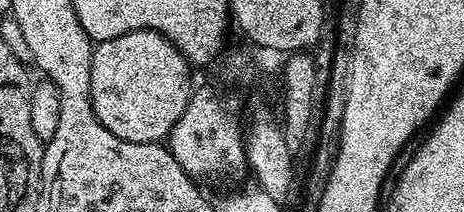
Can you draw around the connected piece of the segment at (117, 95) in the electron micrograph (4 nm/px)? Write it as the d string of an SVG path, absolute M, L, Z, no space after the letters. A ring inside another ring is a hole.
M138 30L99 41L92 49L90 66L90 94L98 122L126 142L163 141L192 97L194 85L188 71L188 59L157 32Z

